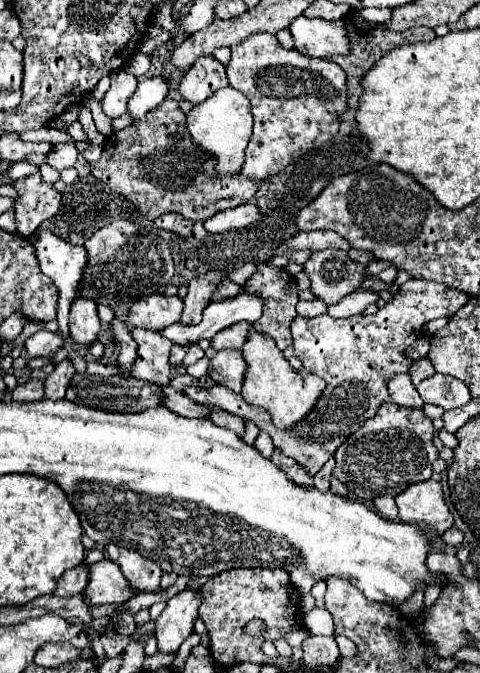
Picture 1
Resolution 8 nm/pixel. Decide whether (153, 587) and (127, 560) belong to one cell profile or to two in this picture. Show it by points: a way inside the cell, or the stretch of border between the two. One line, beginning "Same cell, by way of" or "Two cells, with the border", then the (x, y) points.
Same cell, by way of (143, 573)

